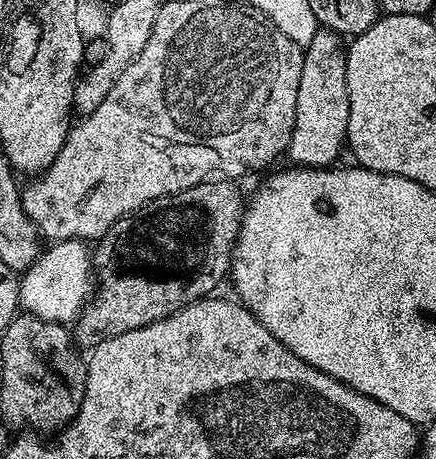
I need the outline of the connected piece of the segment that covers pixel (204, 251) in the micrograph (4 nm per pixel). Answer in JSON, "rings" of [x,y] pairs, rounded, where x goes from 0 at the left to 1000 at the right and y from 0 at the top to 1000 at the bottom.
{"rings":[[[486,390],[475,399],[456,399],[424,416],[411,416],[397,425],[374,425],[353,438],[344,438],[335,447],[326,447],[303,466],[280,473],[264,486],[243,510],[239,510],[218,532],[211,547],[211,577],[216,584],[218,634],[209,645],[206,658],[190,678],[183,680],[181,695],[170,704],[170,736],[186,758],[209,760],[236,739],[266,734],[271,725],[289,725],[298,717],[321,717],[326,708],[344,708],[353,699],[376,695],[383,686],[394,686],[401,678],[413,678],[420,669],[429,669],[436,660],[450,660],[456,651],[479,649],[489,641],[486,634],[505,614],[516,614],[518,601],[525,597],[541,519],[550,505],[550,475],[560,468],[564,449],[564,425],[541,410],[544,401],[530,390]]]}

